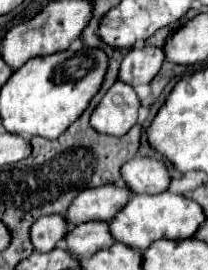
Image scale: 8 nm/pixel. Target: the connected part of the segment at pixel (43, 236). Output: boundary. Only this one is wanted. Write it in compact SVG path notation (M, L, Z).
M46 215L34 223L30 233L34 239L34 249L46 253L68 235L68 221L64 215Z

